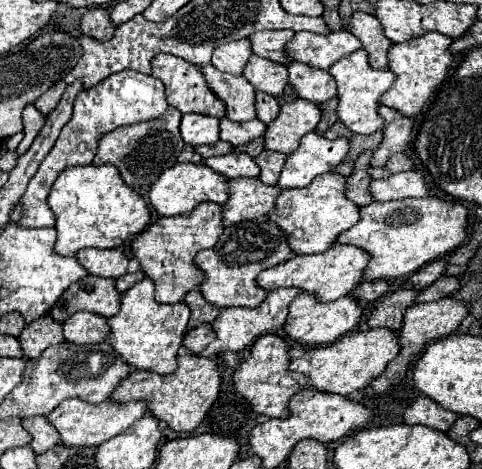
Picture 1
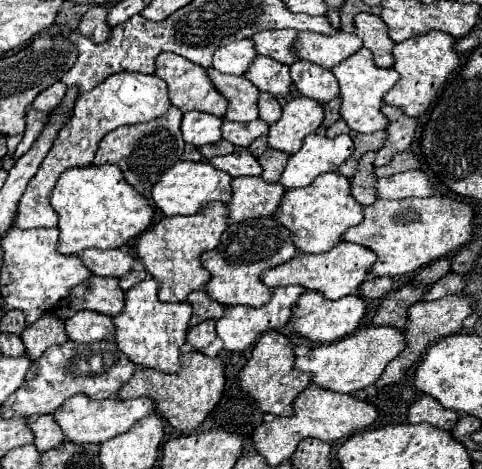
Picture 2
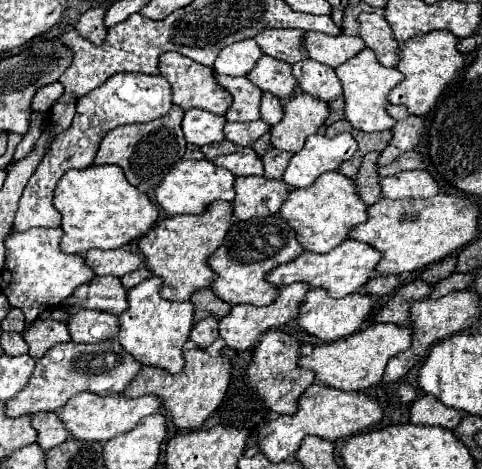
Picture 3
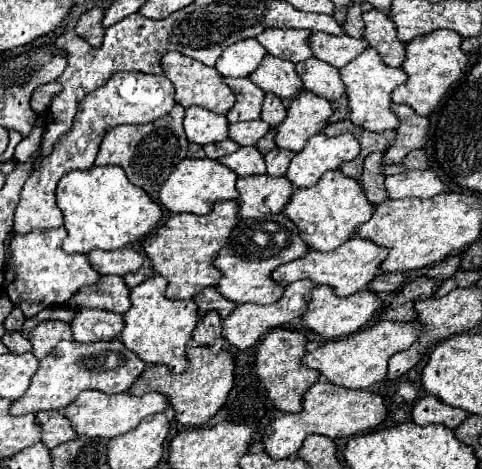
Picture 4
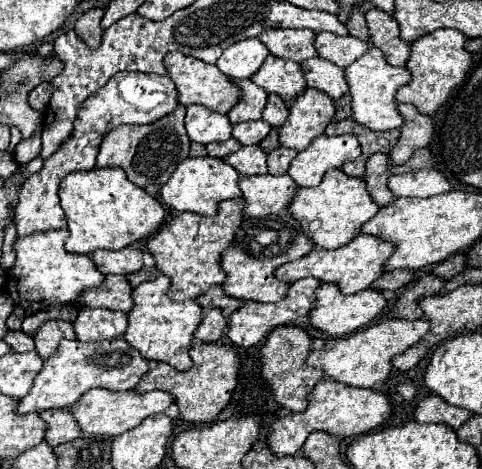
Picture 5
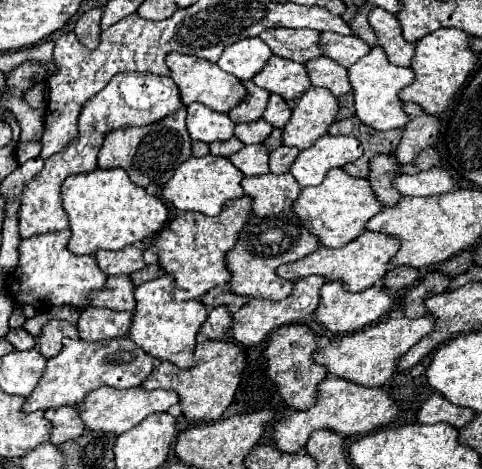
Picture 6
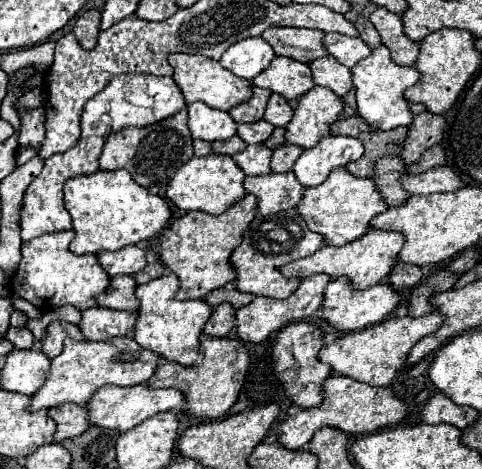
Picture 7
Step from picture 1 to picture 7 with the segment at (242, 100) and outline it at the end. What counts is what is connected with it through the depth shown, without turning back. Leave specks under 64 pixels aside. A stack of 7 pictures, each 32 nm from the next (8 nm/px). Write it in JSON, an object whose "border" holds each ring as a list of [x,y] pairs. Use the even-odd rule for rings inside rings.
{"border":[[[254,88],[252,100],[242,102],[242,104],[230,108],[232,118],[234,118],[238,124],[244,124],[244,122],[258,122],[258,120],[264,116],[264,110],[266,110],[266,104],[268,104],[268,100],[270,100],[270,94],[272,94],[270,90]]]}

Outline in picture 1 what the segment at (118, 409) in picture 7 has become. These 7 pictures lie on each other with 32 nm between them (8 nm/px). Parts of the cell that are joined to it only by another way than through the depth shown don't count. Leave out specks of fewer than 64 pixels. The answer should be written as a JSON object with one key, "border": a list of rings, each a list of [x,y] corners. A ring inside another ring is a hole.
{"border":[[[68,398],[56,410],[48,414],[48,420],[60,430],[62,444],[68,446],[100,446],[102,442],[114,438],[116,434],[128,430],[136,420],[140,420],[148,412],[146,400],[132,400],[132,402],[116,402],[104,400],[100,404],[90,404],[82,398]]]}

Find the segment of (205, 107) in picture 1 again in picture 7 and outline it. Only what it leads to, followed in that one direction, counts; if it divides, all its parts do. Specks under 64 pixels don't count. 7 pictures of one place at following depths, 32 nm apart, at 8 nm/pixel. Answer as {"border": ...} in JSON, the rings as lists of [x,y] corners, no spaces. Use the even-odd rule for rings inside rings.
{"border":[[[172,54],[168,56],[170,66],[174,68],[174,80],[180,86],[186,102],[206,102],[212,108],[230,110],[232,106],[252,98],[252,80],[240,78],[234,72],[226,70],[218,60],[210,60],[206,56],[192,56],[192,54]]]}

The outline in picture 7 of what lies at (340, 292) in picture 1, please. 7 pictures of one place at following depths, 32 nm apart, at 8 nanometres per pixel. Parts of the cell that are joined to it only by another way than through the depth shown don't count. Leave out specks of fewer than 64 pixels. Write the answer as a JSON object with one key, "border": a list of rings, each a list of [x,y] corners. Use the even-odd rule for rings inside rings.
{"border":[[[370,230],[366,236],[350,242],[350,244],[344,244],[344,246],[326,244],[312,256],[286,264],[282,268],[282,274],[288,278],[306,278],[306,276],[320,274],[320,272],[330,274],[332,278],[348,276],[352,280],[354,288],[364,290],[364,288],[384,282],[390,276],[392,268],[398,264],[398,254],[400,254],[402,246],[404,246],[404,234],[390,232],[390,230]]]}

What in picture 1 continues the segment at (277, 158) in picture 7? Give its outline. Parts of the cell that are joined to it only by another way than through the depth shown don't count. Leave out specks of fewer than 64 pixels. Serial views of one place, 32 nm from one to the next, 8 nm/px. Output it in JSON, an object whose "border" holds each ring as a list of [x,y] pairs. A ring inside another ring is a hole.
{"border":[[[264,150],[260,156],[256,156],[256,164],[262,168],[260,180],[264,184],[278,184],[284,162],[286,162],[286,154],[280,154],[274,150]]]}

